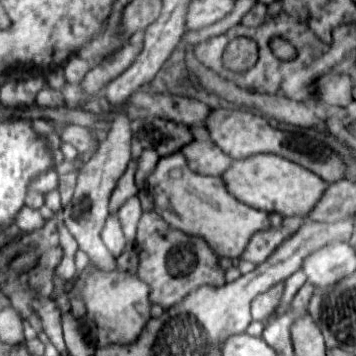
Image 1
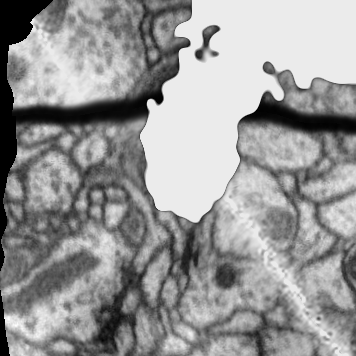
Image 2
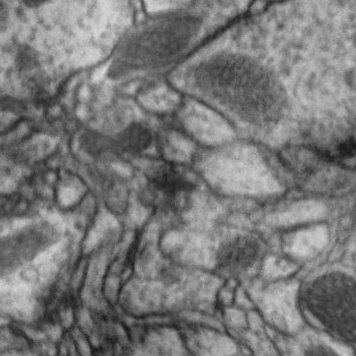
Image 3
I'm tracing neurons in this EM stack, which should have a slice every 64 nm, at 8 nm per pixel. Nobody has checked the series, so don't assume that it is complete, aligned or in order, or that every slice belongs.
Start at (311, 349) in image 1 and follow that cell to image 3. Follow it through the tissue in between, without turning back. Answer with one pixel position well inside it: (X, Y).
(277, 301)

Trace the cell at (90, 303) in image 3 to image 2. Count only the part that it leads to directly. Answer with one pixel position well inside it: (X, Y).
(151, 283)

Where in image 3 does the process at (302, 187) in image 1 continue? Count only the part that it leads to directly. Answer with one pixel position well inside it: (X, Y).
(240, 169)

